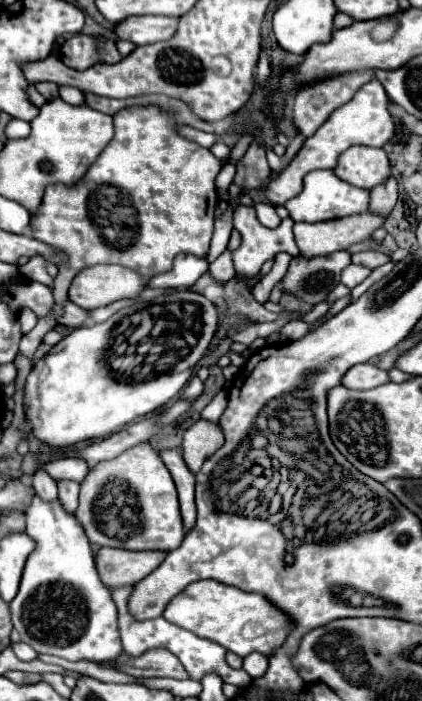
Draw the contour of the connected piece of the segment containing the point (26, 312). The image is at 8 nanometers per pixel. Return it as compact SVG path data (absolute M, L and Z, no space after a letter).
M21 309L21 313L19 313L19 321L21 321L21 329L23 329L23 333L29 333L29 331L35 327L35 323L37 323L35 315L31 313L31 309Z

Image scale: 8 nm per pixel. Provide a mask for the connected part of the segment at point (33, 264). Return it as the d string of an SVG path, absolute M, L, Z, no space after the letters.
M31 257L29 263L19 265L19 271L25 273L25 277L29 277L31 281L39 281L39 283L45 283L49 287L53 285L53 279L45 271L45 259L43 257Z

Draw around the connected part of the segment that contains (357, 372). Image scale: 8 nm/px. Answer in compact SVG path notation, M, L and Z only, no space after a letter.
M359 363L359 365L353 365L343 375L341 385L347 387L347 389L371 389L371 387L383 385L387 381L389 381L387 371L377 369L377 367L369 365L369 363Z

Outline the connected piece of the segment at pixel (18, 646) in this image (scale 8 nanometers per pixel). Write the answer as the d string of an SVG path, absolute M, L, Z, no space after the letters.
M11 643L11 649L15 651L15 655L21 659L21 661L31 661L31 659L35 659L37 657L37 653L35 653L35 649L31 649L27 643Z

